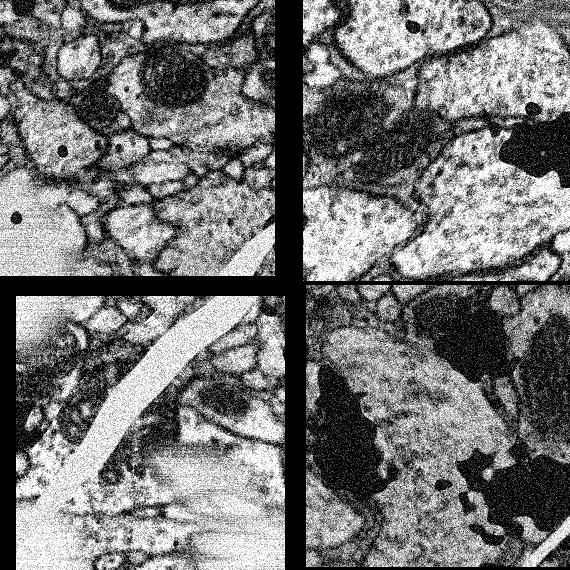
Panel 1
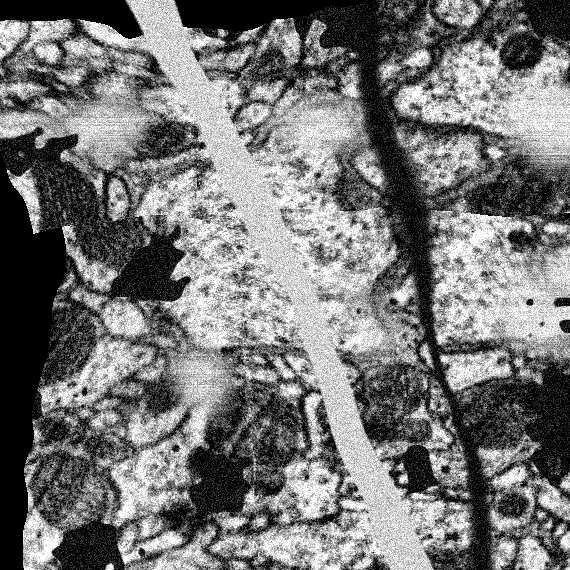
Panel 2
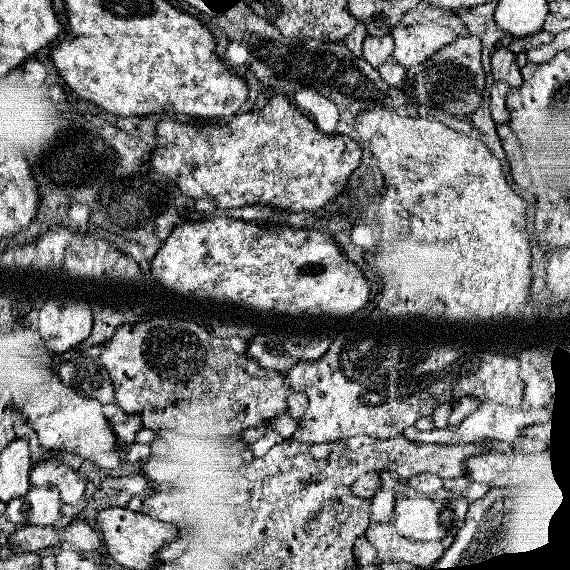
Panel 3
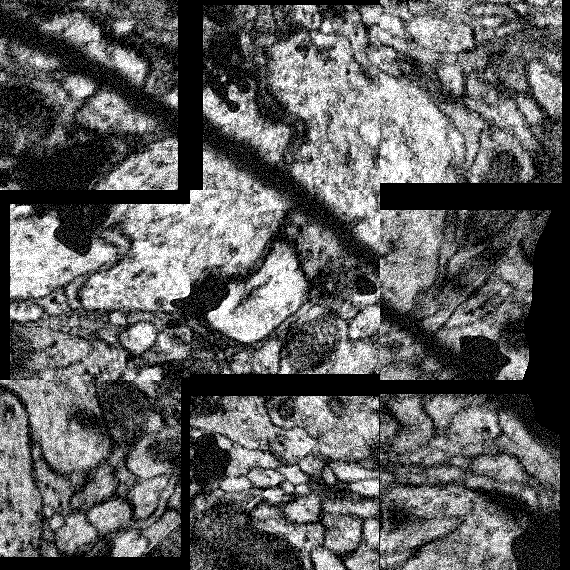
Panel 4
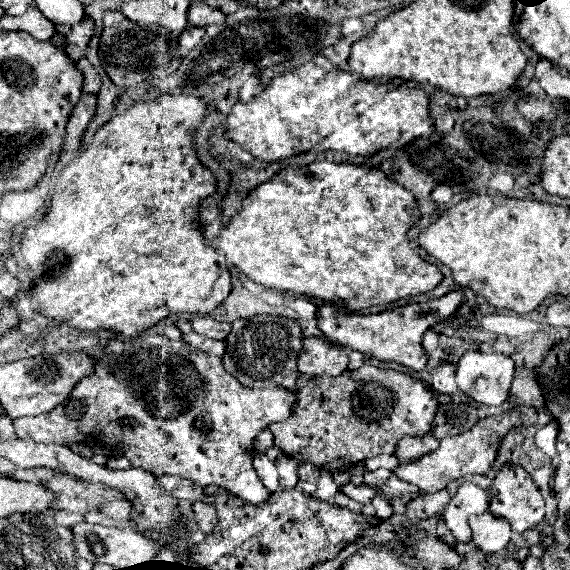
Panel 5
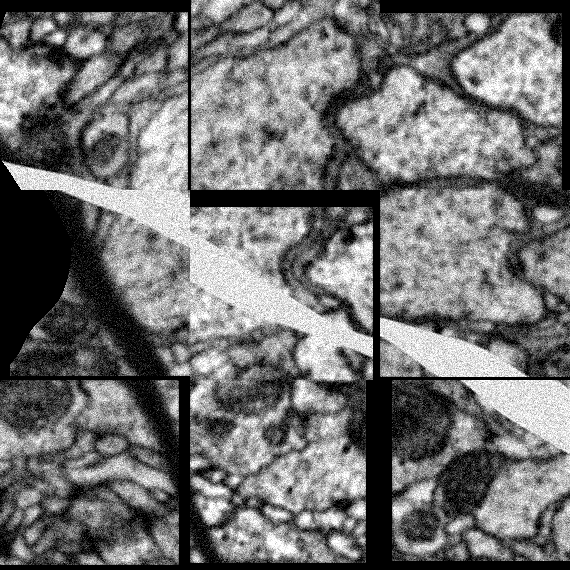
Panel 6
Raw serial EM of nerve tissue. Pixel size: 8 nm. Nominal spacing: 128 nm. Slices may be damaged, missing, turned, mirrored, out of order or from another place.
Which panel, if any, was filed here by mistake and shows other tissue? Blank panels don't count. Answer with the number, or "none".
none

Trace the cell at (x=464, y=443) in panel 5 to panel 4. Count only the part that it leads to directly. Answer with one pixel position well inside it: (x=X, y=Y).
(x=68, y=430)

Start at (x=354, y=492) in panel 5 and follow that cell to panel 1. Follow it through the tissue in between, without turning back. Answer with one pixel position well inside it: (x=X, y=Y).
(x=154, y=173)

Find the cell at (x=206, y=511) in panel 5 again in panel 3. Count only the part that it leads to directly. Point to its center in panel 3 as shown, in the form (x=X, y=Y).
(x=367, y=486)

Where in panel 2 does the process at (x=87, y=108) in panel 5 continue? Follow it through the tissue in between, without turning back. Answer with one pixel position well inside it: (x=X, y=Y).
(x=117, y=203)

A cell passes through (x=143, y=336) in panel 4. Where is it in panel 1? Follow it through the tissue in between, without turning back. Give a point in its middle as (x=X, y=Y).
(x=80, y=59)

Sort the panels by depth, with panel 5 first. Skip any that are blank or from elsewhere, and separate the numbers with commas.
5, 3, 1, 2, 6, 4

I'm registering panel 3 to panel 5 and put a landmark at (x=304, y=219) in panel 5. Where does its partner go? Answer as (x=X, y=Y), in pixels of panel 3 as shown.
(x=292, y=265)

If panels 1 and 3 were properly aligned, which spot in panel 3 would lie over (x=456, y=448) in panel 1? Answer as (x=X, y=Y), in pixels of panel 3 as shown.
(x=461, y=226)

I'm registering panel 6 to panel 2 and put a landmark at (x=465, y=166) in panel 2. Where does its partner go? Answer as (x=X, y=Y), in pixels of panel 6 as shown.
(x=495, y=147)

